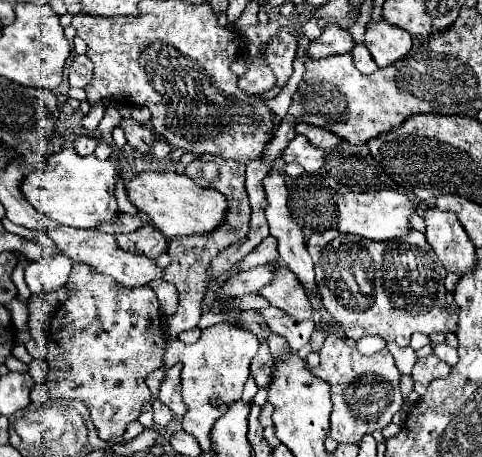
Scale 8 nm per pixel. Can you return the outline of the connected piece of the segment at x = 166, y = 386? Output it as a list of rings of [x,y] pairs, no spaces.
[[[176,363],[174,367],[166,369],[164,381],[160,383],[160,393],[158,399],[170,407],[170,411],[176,417],[184,417],[186,415],[186,403],[180,397],[180,365]]]

